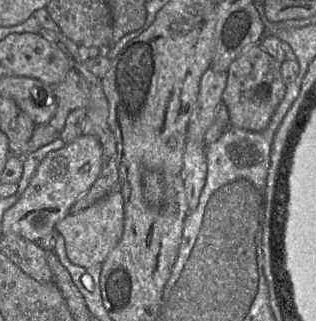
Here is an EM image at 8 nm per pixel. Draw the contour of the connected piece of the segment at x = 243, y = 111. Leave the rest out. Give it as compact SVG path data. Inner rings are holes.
M255 44L242 52L229 66L222 101L228 108L230 126L252 132L265 130L286 93L281 63Z

